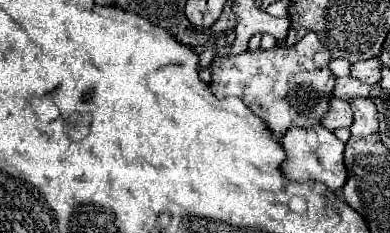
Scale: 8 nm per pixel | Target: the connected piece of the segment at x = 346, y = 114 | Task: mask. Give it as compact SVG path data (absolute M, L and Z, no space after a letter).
M332 97L330 99L330 109L326 113L326 117L322 119L322 125L330 131L338 129L338 127L350 127L352 125L352 107L348 101Z

